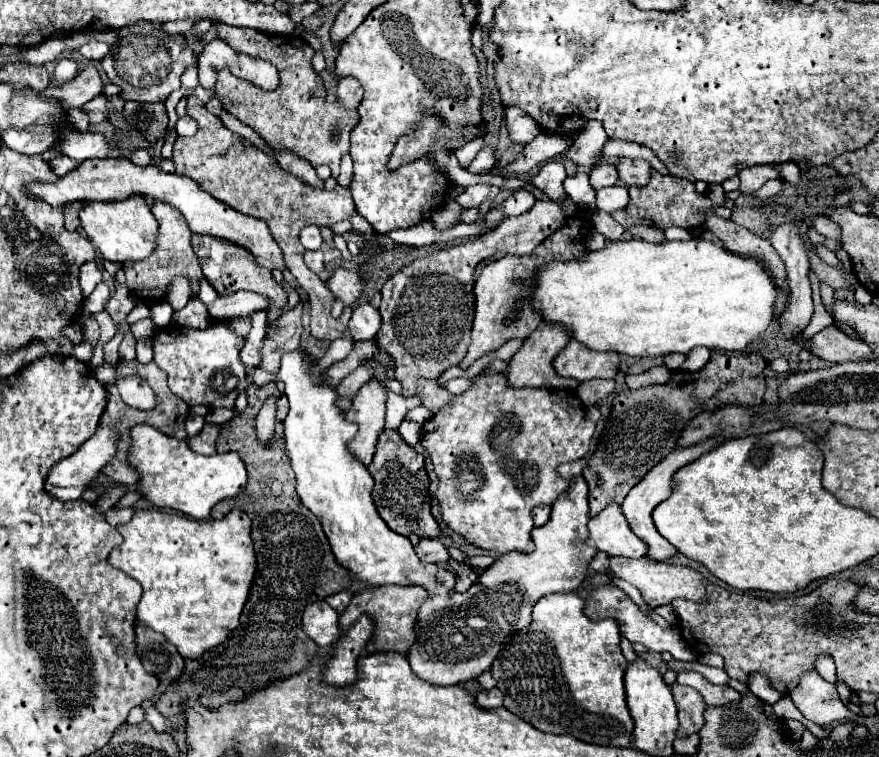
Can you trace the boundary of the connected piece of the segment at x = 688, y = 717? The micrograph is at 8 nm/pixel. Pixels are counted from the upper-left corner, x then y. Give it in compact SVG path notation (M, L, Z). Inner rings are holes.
M680 684L672 686L672 694L678 704L678 718L680 718L680 728L676 736L688 736L700 732L700 728L704 726L702 712L706 708L702 696L694 688Z

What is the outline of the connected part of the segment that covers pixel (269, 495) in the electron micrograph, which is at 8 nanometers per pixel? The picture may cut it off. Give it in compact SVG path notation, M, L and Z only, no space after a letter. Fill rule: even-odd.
M270 382L264 388L250 384L246 396L248 408L220 426L216 452L234 450L240 454L248 470L248 486L244 496L230 498L228 502L214 506L212 518L220 518L220 514L226 514L232 508L240 508L250 516L258 570L240 616L240 626L212 652L206 652L196 660L186 660L182 676L170 684L154 704L164 716L182 714L184 710L180 704L186 698L198 700L208 708L218 708L226 702L238 702L262 686L304 670L318 654L316 642L312 642L302 630L302 612L306 604L324 600L326 596L338 594L350 586L350 572L336 564L320 520L302 506L296 494L296 478L292 474L282 436L283 422L289 410L286 394ZM266 398L274 398L277 405L276 442L270 442L270 446L260 444L254 430L254 418Z

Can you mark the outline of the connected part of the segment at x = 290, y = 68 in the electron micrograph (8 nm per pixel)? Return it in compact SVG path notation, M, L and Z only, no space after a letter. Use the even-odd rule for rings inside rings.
M214 22L216 26L216 32L218 32L218 38L224 40L226 44L230 44L236 52L240 54L250 54L252 58L262 58L262 60L268 60L272 62L278 72L280 72L280 86L278 90L274 92L264 92L236 76L230 74L228 68L222 68L218 78L216 78L216 94L222 102L222 108L226 108L226 112L230 112L232 116L236 116L240 122L244 122L246 126L252 126L274 150L290 150L294 152L296 156L308 160L312 166L320 166L320 164L326 164L330 166L332 170L332 176L338 178L338 170L340 170L340 160L344 154L348 154L350 150L350 130L356 126L358 122L358 110L344 110L344 106L340 106L340 102L326 102L324 98L324 84L320 80L320 76L312 70L312 56L314 56L314 50L310 48L310 44L300 38L300 36L286 36L286 34L260 34L258 30L248 30L248 28L242 28L242 26L228 26L224 22ZM332 126L340 126L340 142L332 142L330 140L330 128Z

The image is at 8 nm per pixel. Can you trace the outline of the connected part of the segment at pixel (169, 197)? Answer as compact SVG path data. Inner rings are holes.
M104 158L104 160L88 160L78 164L72 172L58 178L56 182L30 182L26 186L26 194L32 200L48 202L50 206L62 206L68 202L114 202L114 200L126 200L132 194L140 194L146 200L162 200L172 204L176 210L182 212L186 218L190 230L194 234L208 234L238 246L244 246L254 258L256 264L266 270L284 270L284 258L280 246L276 246L276 240L268 234L268 226L262 220L256 220L252 216L244 216L222 202L216 202L212 196L208 196L204 190L198 188L192 178L166 174L156 166L136 166L126 158Z

